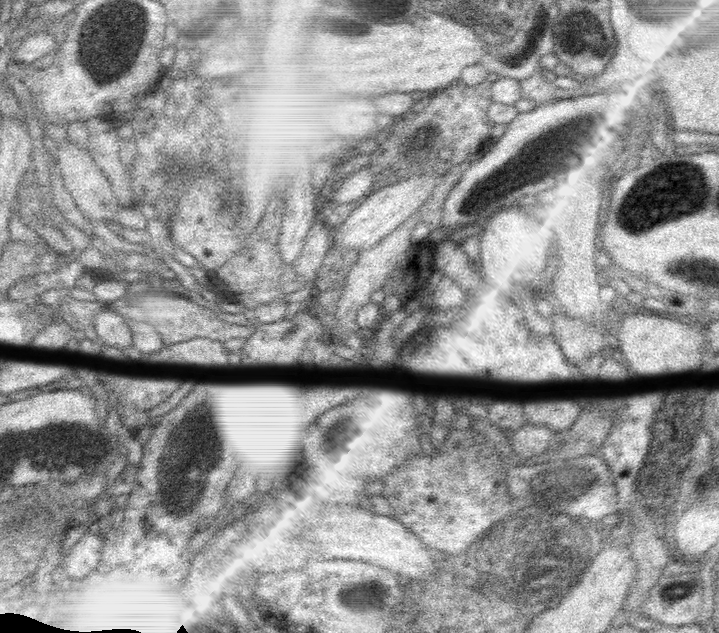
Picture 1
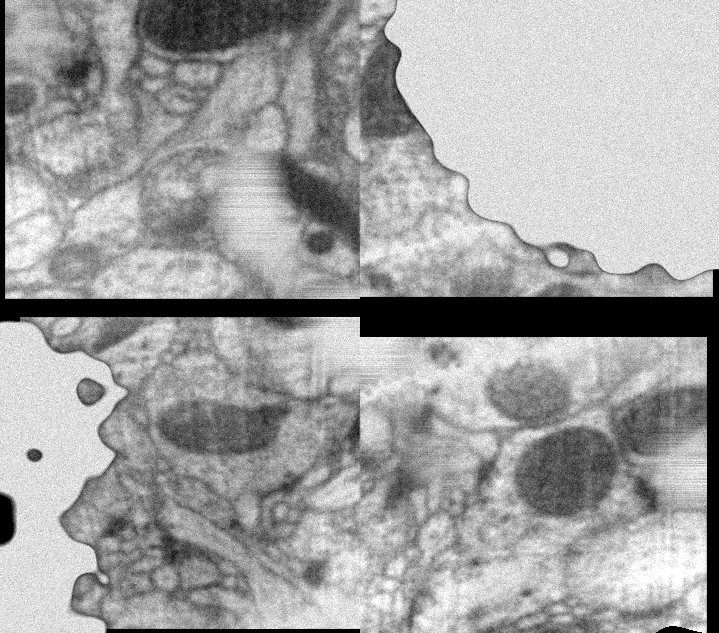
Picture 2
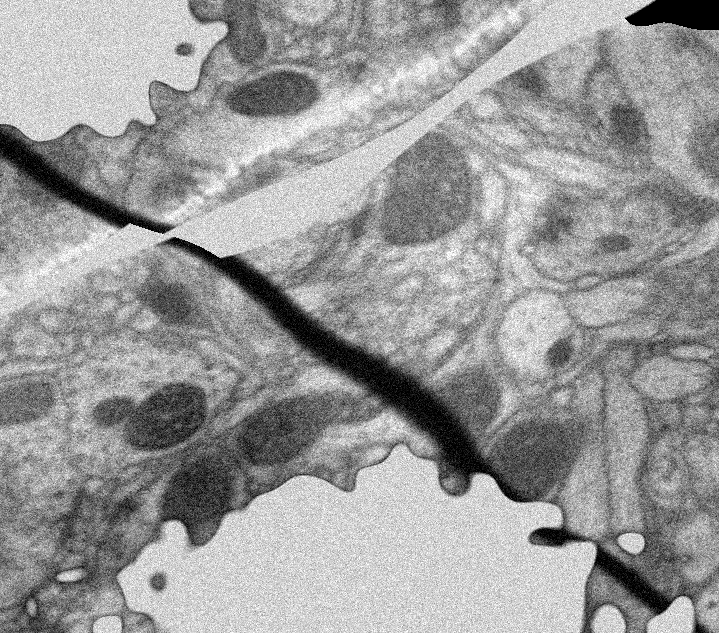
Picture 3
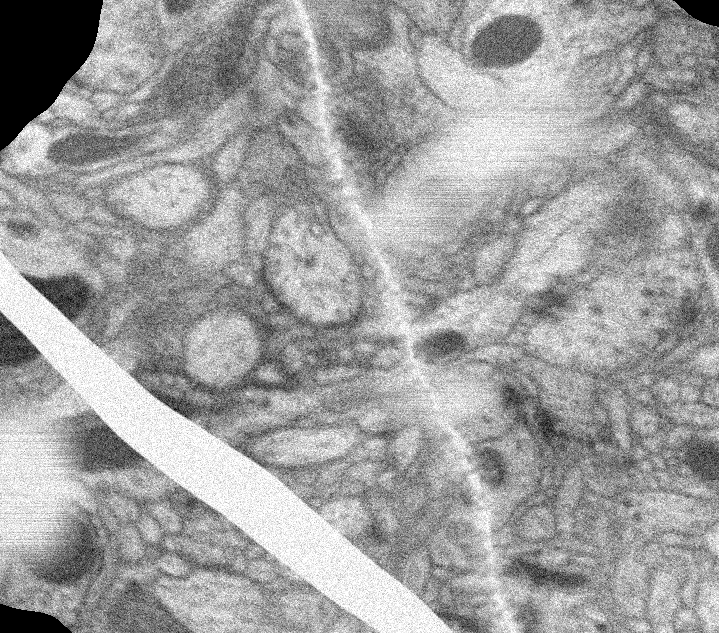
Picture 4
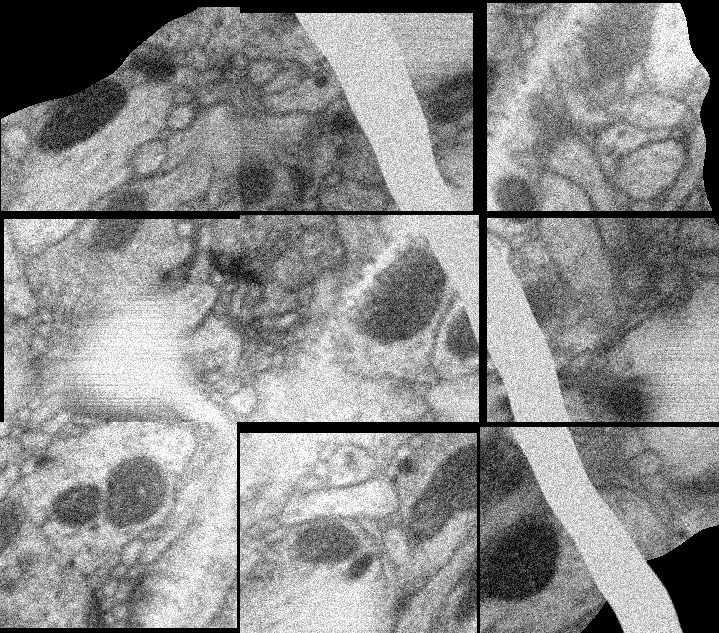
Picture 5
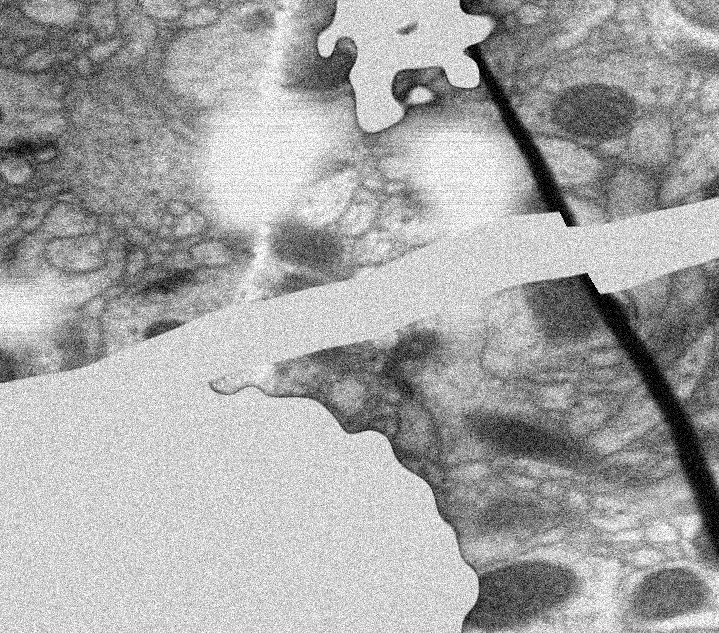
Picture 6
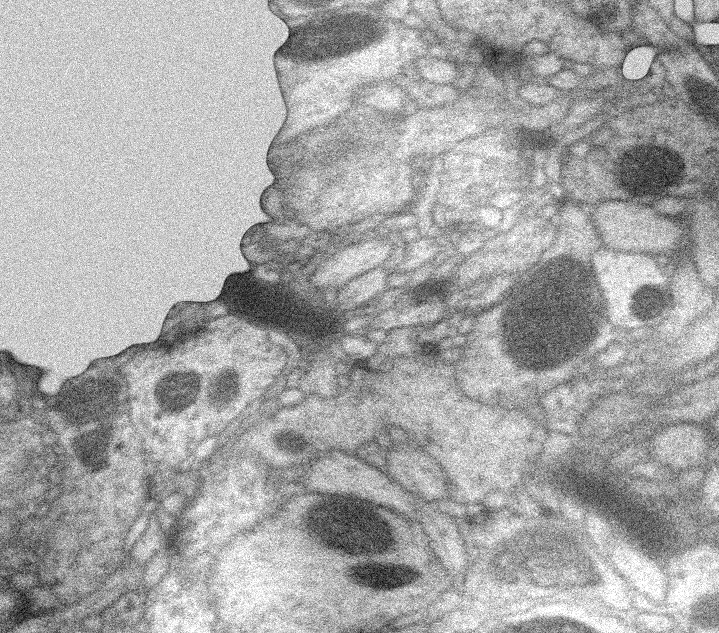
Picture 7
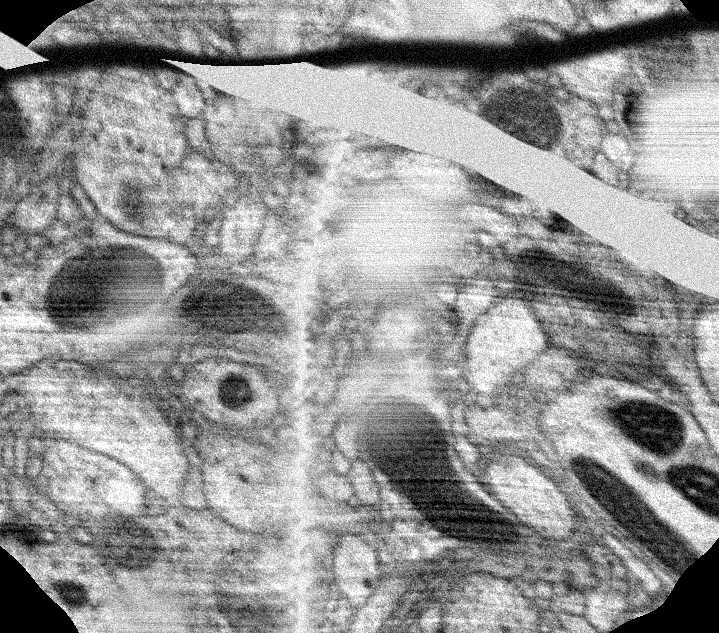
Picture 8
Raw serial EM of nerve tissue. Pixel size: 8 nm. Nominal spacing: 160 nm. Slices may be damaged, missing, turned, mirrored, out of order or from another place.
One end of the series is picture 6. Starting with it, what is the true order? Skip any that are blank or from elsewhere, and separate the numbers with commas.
6, 7, 5, 3, 2, 8, 1, 4

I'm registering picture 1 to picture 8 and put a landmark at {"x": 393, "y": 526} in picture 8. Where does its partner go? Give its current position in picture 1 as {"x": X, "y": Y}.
{"x": 615, "y": 421}

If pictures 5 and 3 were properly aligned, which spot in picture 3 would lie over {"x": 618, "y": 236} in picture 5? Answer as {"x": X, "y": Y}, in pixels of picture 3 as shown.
{"x": 626, "y": 412}

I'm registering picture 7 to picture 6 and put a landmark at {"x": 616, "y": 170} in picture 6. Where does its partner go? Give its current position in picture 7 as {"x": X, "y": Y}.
{"x": 672, "y": 227}

